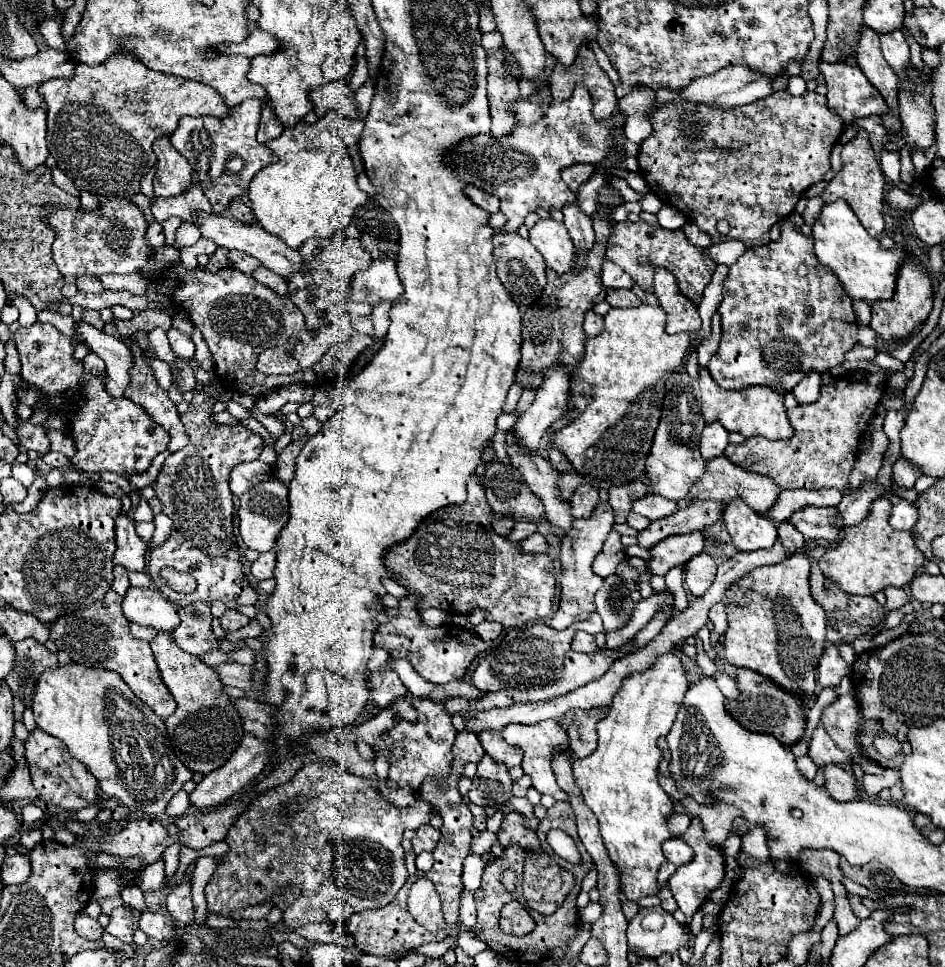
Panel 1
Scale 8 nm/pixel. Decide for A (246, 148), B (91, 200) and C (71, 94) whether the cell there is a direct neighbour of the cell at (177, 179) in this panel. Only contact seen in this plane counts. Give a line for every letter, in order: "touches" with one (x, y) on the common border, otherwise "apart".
A: touches (184, 158)
B: apart
C: touches (153, 149)

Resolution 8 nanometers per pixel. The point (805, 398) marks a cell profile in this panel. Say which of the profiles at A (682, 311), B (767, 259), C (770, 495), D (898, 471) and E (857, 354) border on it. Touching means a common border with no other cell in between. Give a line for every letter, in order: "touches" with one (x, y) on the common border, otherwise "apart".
A: apart
B: touches (803, 376)
C: apart
D: apart
E: apart

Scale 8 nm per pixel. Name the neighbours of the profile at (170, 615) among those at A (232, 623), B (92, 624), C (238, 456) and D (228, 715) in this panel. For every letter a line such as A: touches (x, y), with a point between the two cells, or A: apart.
A: apart
B: touches (123, 611)
C: touches (165, 596)
D: touches (164, 632)

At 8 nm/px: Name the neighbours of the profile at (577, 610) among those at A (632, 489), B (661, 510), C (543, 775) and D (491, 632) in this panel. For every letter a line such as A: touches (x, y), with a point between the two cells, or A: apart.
A: touches (612, 512)
B: apart
C: apart
D: apart

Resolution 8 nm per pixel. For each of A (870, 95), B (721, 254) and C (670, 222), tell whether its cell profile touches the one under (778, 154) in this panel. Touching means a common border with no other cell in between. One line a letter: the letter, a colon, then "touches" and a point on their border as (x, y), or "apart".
A: touches (834, 112)
B: touches (732, 239)
C: touches (677, 208)

